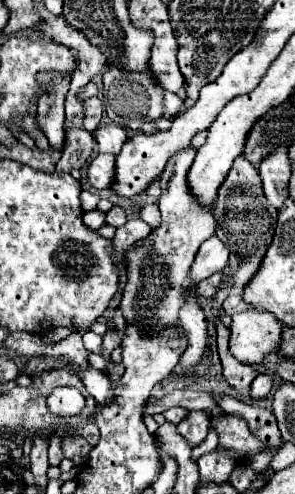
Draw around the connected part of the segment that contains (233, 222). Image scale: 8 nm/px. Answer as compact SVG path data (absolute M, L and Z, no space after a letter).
M238 156L234 160L232 170L228 172L226 180L222 182L222 186L218 190L218 200L214 204L214 214L216 214L216 222L218 222L216 236L240 258L240 266L236 268L236 274L234 274L234 286L222 304L222 314L234 316L238 312L244 312L246 304L242 300L242 288L244 288L244 284L248 284L248 280L260 268L262 258L274 236L276 220L278 220L278 210L264 196L258 170L244 156Z

